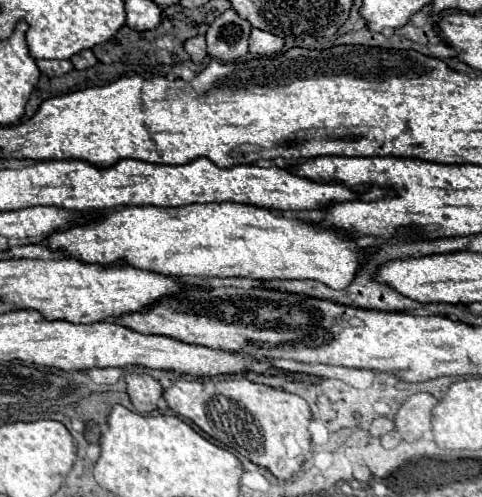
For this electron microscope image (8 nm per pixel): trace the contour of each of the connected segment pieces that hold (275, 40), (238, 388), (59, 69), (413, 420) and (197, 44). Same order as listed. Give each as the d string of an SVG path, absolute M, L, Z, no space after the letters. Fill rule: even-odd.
M252 29L250 33L250 53L260 57L270 57L284 47L284 39L262 29Z
M178 377L172 387L164 389L162 397L174 413L188 417L204 433L238 451L242 457L270 469L278 479L290 479L310 453L310 407L302 397L284 389L254 383L246 377L222 381Z
M36 59L36 65L48 77L64 75L64 73L68 73L68 71L74 69L74 65L68 59L62 59L62 61L58 61L58 59L54 59L54 61L50 61L50 59Z
M414 393L402 403L394 417L394 423L404 441L416 441L424 433L432 431L430 417L436 403L436 397L430 393Z
M198 35L198 37L194 37L194 39L188 39L188 41L184 43L184 49L186 49L186 53L190 55L190 59L192 59L196 65L200 65L200 63L206 59L206 39L204 39L204 35Z

